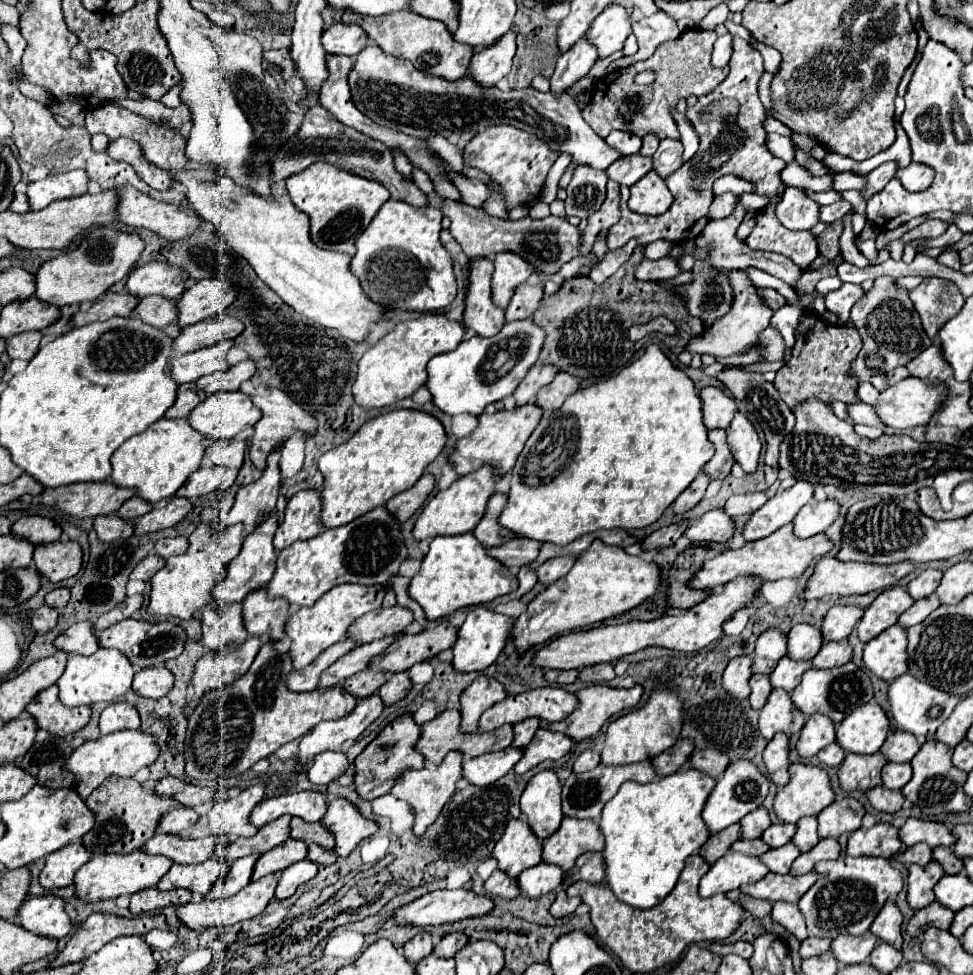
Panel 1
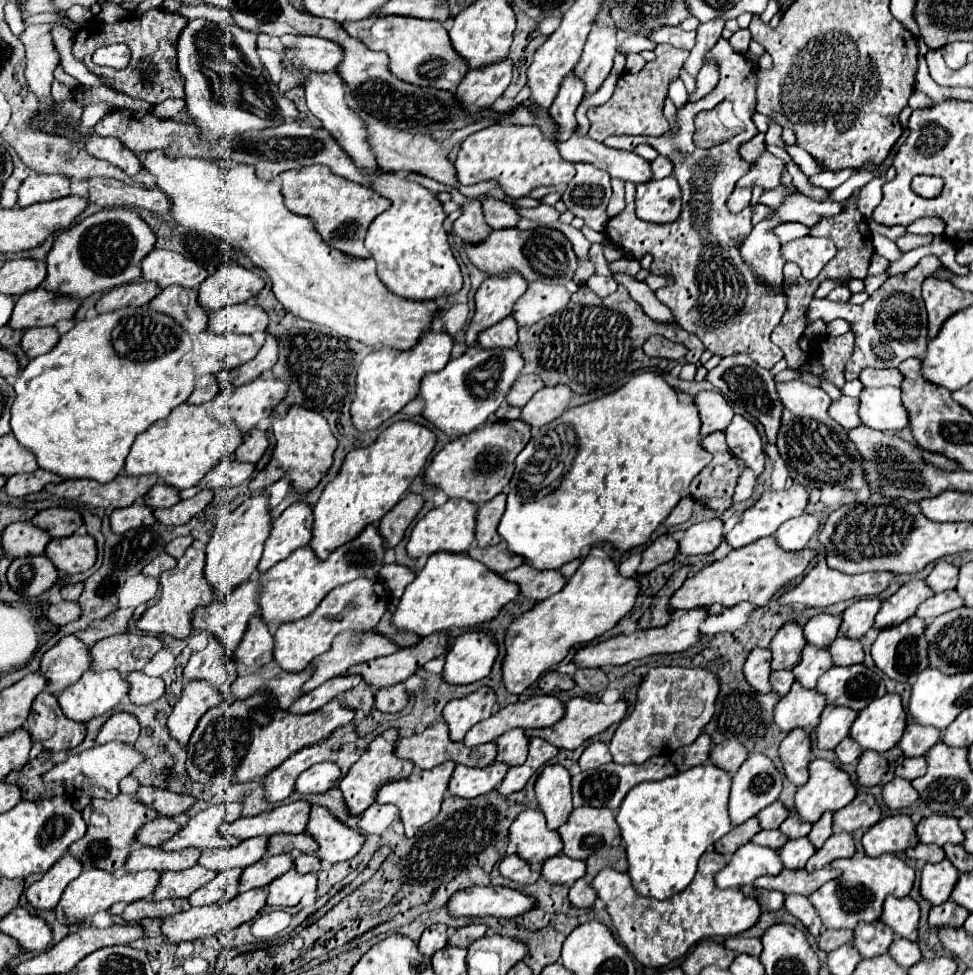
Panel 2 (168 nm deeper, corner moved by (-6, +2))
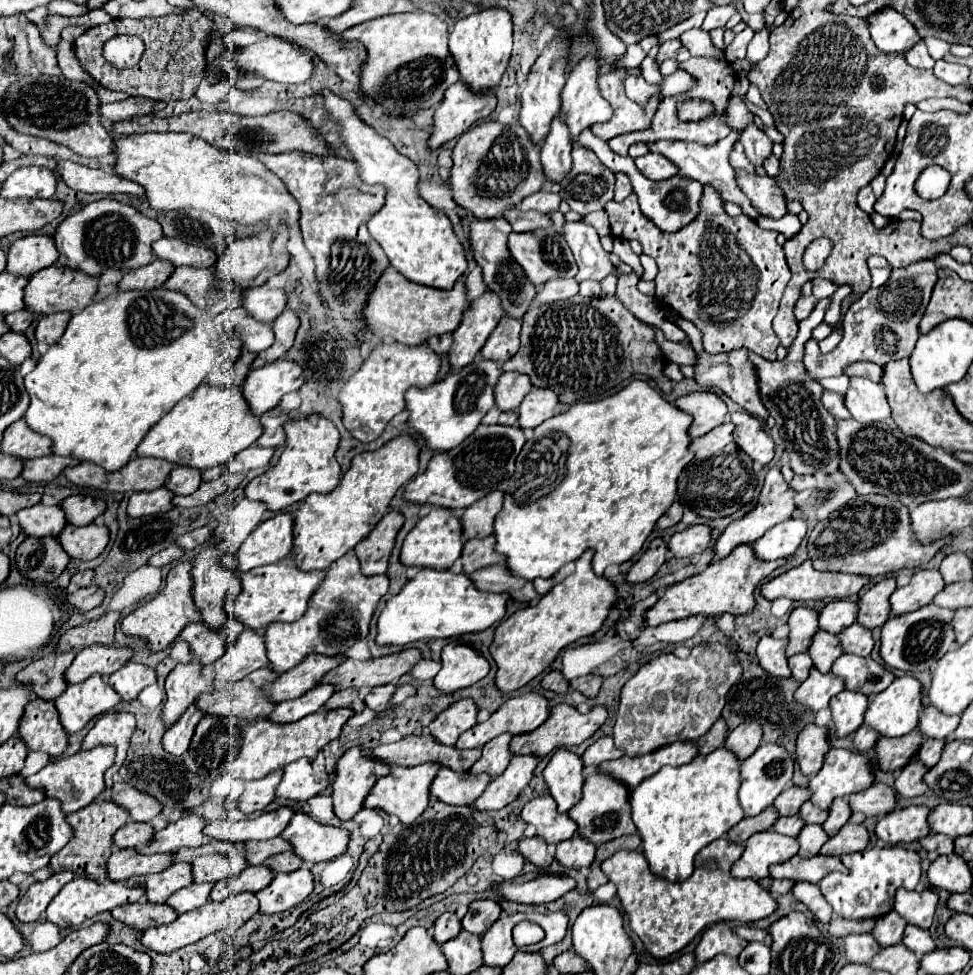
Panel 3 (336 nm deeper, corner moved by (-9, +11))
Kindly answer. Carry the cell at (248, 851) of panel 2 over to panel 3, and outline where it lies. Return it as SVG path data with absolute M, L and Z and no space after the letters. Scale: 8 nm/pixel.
M238 842L232 846L230 854L210 854L210 856L196 856L192 860L192 874L194 882L218 882L228 876L236 876L242 872L248 862L246 858L246 844Z

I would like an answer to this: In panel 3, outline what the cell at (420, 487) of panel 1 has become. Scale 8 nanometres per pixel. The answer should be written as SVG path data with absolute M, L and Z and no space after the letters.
M390 510L376 526L374 530L358 542L354 548L358 560L362 562L362 572L366 576L384 574L388 570L388 558L394 548L394 540L398 530L404 524L404 514L398 510Z

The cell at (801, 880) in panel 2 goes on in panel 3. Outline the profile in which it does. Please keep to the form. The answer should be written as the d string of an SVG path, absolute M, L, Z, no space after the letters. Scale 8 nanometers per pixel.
M792 856L790 860L782 862L782 864L774 864L770 866L770 878L788 878L794 882L820 882L826 874L840 870L844 872L844 864L840 862L840 858L834 856L812 856L812 858L800 858L800 856Z

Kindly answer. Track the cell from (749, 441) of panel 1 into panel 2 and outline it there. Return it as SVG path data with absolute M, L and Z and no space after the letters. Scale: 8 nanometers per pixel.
M735 415L729 427L725 429L727 443L731 447L731 453L735 453L743 463L755 473L761 475L765 469L765 451L763 441L753 423L749 423L745 417Z

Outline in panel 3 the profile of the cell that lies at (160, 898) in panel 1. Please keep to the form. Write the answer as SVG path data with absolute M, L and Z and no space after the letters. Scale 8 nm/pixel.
M148 900L134 902L134 904L124 904L112 910L112 916L136 930L146 930L152 926L168 924L176 920L176 910L170 908L168 904L152 904Z

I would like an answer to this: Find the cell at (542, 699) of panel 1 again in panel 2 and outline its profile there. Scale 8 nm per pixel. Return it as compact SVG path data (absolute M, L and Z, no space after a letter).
M553 695L531 697L525 703L517 701L493 713L489 719L471 727L463 739L465 745L475 747L491 743L509 729L541 729L555 725L565 713L565 705Z

